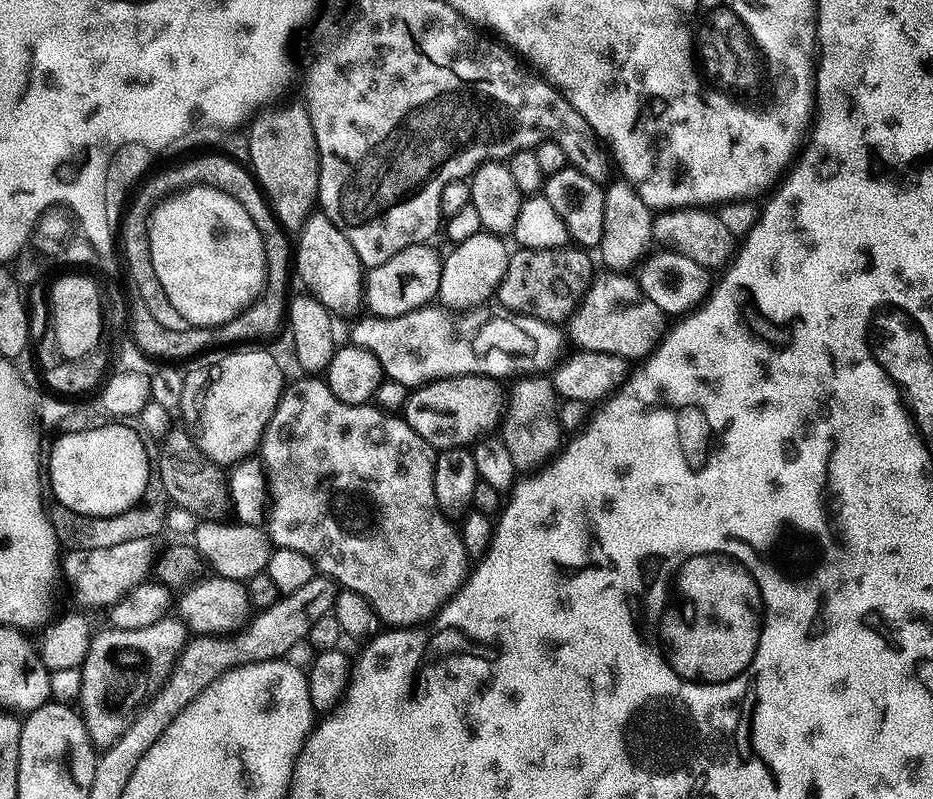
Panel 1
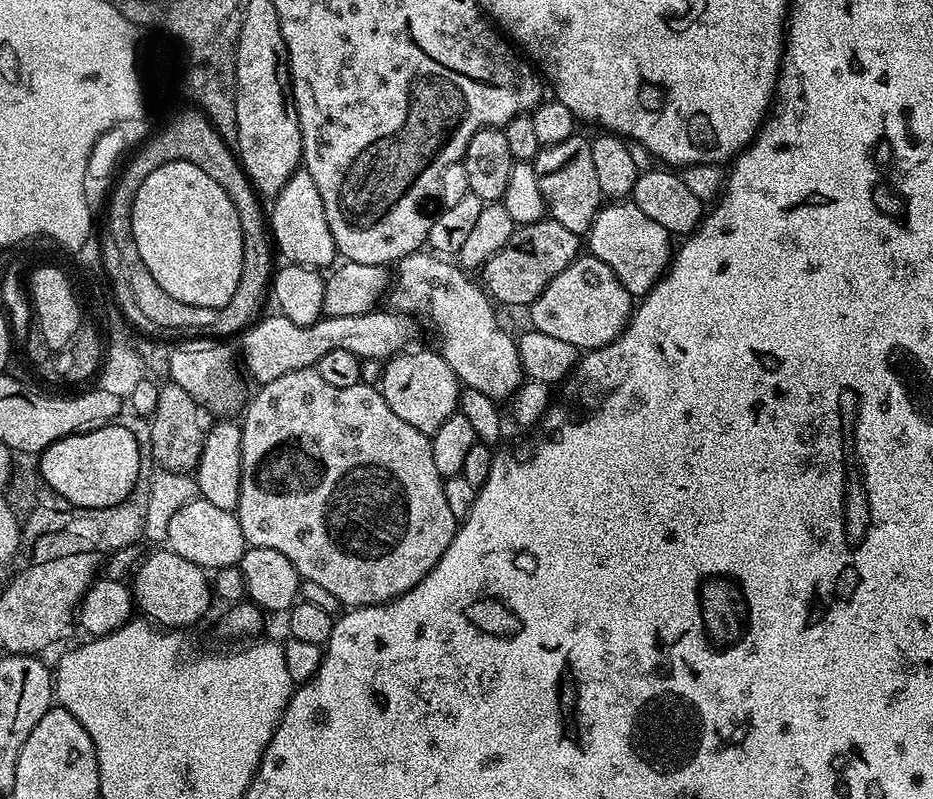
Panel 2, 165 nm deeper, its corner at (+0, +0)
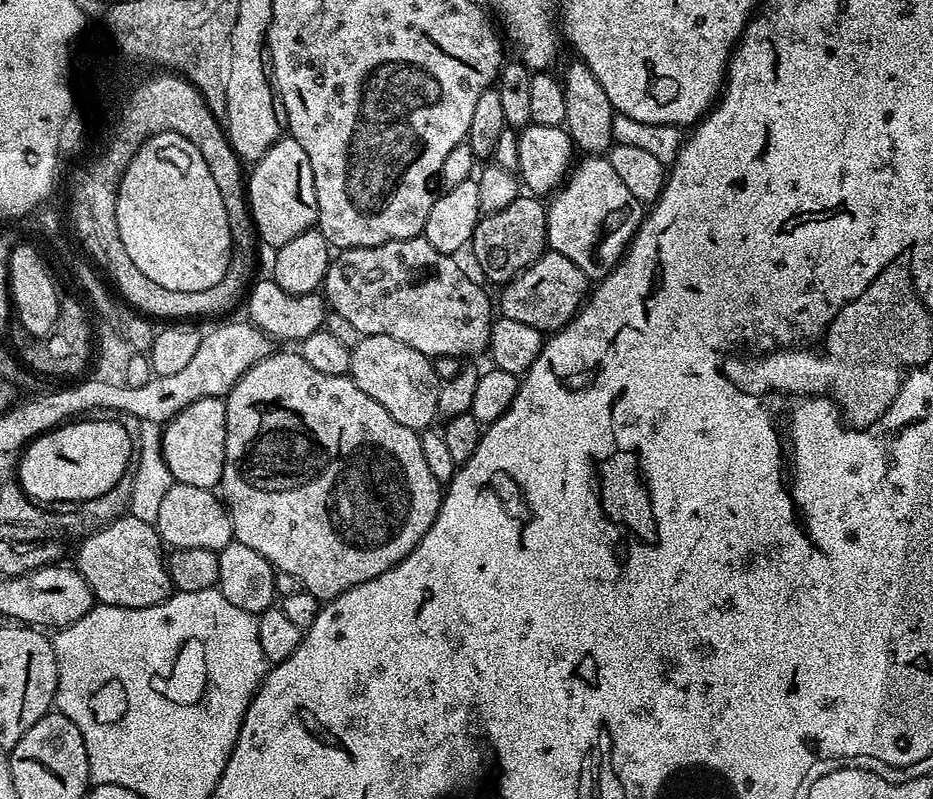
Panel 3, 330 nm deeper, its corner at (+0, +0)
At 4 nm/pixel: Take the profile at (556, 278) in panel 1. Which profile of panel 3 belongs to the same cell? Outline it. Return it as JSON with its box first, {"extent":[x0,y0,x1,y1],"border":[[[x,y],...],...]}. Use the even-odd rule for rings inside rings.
{"extent":[470,194,548,286],"border":[[[521,194],[510,202],[510,206],[505,206],[503,210],[490,212],[481,215],[476,229],[472,235],[470,253],[476,259],[476,264],[480,267],[480,272],[495,286],[509,284],[514,277],[522,274],[522,270],[529,268],[534,261],[548,248],[548,235],[546,234],[546,218],[548,213],[545,205],[537,197],[531,194]]]}

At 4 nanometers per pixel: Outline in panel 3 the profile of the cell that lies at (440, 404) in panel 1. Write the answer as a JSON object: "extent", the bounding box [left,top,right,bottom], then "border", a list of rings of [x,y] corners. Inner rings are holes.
{"extent":[350,334,442,430],"border":[[[386,334],[362,336],[356,348],[352,349],[350,375],[362,394],[370,394],[370,398],[387,410],[390,418],[402,422],[402,426],[417,430],[433,427],[442,381],[436,375],[433,361],[426,354],[414,350],[414,346],[406,346],[406,342],[398,342],[398,338],[386,338]]]}

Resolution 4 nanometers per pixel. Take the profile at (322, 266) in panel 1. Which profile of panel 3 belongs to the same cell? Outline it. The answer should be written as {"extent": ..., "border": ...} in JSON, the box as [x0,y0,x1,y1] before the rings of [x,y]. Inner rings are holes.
{"extent":[246,138,316,250],"border":[[[281,138],[262,154],[260,160],[251,165],[246,176],[248,204],[252,208],[252,221],[256,223],[256,235],[261,241],[269,244],[272,250],[280,248],[290,238],[298,238],[298,234],[309,231],[316,224],[316,191],[314,190],[314,170],[310,170],[310,158],[306,158],[306,150],[298,146],[291,138]]]}

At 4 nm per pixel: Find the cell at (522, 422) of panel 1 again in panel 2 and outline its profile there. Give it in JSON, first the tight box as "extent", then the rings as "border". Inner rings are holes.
{"extent":[386,250,526,402],"border":[[[428,250],[412,252],[402,257],[395,265],[394,279],[386,292],[387,303],[392,303],[389,305],[401,314],[411,314],[416,318],[424,315],[436,327],[436,332],[440,335],[440,345],[438,345],[440,356],[450,366],[450,370],[454,370],[463,387],[480,390],[495,402],[508,402],[526,380],[516,340],[500,326],[500,320],[495,312],[497,309],[488,293],[475,279],[472,281],[468,277],[471,275],[463,267],[455,263],[452,265],[452,262],[451,259],[441,258]]]}

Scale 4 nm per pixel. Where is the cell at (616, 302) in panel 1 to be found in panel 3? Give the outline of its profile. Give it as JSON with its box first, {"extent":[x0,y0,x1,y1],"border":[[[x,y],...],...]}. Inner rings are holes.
{"extent":[498,250,589,334],"border":[[[545,250],[529,268],[522,270],[522,274],[499,289],[498,312],[500,316],[514,318],[514,322],[534,326],[541,334],[551,334],[565,328],[576,317],[589,291],[589,276],[578,270],[570,258],[560,252]]]}

